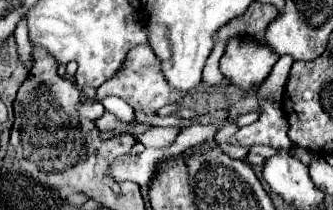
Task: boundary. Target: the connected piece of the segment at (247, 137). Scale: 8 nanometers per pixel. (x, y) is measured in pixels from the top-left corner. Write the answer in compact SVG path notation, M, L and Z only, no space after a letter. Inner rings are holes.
M262 101L260 119L252 125L240 127L230 139L228 145L270 145L274 149L292 149L294 143L288 139L288 119L276 103Z

